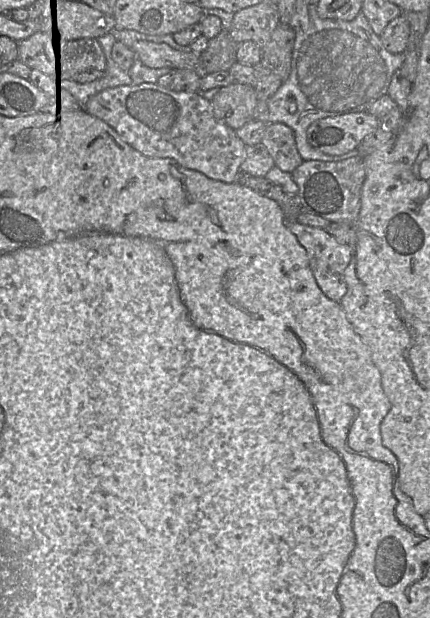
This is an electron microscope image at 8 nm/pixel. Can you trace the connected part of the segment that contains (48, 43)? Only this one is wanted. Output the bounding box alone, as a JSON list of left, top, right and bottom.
[18,31,63,75]

